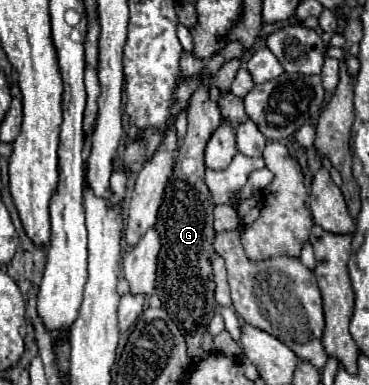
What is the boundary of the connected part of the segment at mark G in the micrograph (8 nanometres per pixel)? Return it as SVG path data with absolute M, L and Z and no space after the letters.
M228 61L220 67L220 71L212 77L204 77L202 85L194 91L190 105L188 105L188 135L182 139L176 165L172 171L172 177L166 183L164 201L160 205L156 231L162 241L162 251L158 255L158 283L160 289L156 291L162 297L162 307L168 311L168 315L174 319L178 329L182 331L188 355L196 363L202 357L214 353L212 335L208 333L208 323L216 311L214 303L214 281L210 277L212 273L212 257L214 249L210 243L210 237L214 237L212 229L212 197L208 187L204 185L204 149L214 133L214 129L220 127L220 111L218 105L208 99L208 87L218 85L224 93L230 91L232 79L236 77L236 71L240 69L240 61Z

